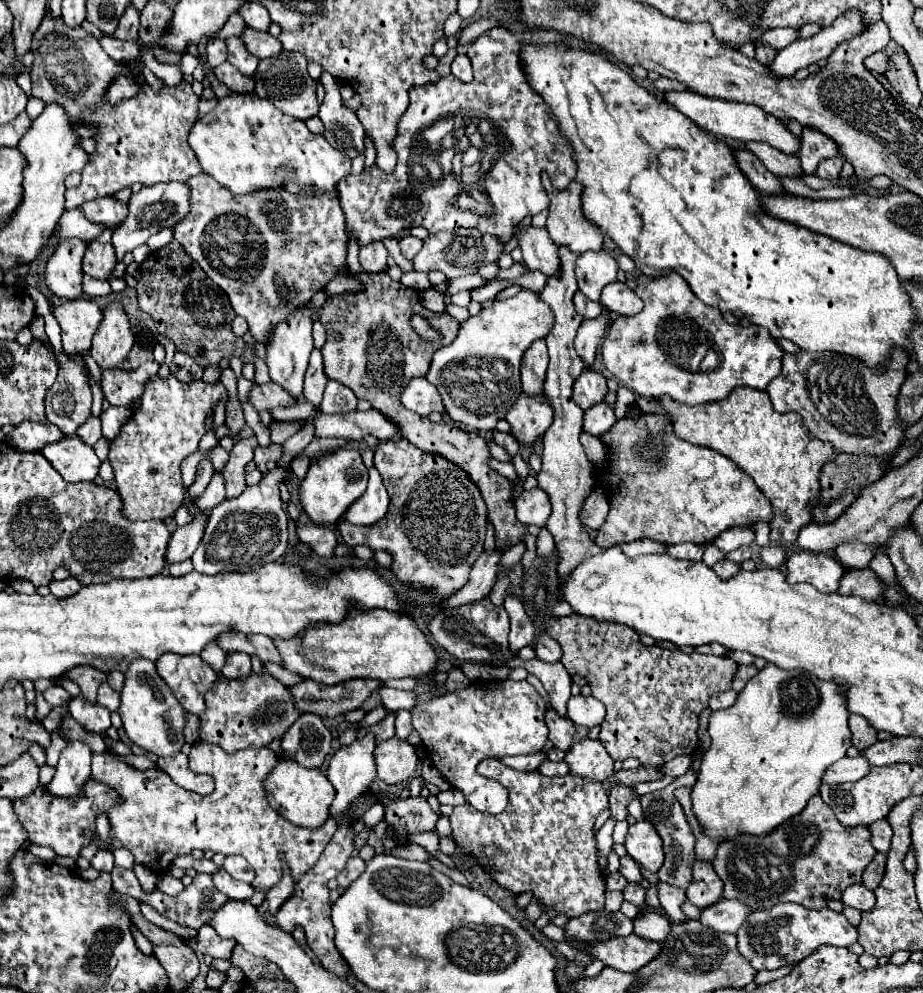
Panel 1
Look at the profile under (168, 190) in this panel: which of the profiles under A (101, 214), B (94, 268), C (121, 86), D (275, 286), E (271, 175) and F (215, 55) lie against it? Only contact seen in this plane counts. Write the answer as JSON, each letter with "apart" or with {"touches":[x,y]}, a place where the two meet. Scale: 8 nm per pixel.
{"A":{"touches":[125,218]},"B":{"touches":[114,251]},"C":"apart","D":{"touches":[188,207]},"E":"apart","F":"apart"}

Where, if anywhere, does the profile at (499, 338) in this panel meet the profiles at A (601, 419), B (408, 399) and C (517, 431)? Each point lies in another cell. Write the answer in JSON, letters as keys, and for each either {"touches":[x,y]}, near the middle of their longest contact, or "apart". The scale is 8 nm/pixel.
{"A":"apart","B":{"touches":[438,392]},"C":{"touches":[512,405]}}

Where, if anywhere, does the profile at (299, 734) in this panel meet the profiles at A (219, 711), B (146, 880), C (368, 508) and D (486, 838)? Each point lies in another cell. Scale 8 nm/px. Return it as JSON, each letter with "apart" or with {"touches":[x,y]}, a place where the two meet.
{"A":{"touches":[291,725]},"B":"apart","C":"apart","D":"apart"}

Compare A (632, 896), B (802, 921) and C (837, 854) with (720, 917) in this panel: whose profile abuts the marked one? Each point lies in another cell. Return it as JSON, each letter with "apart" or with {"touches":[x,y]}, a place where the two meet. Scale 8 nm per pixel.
{"A":"apart","B":{"touches":[742,923]},"C":{"touches":[739,901]}}

